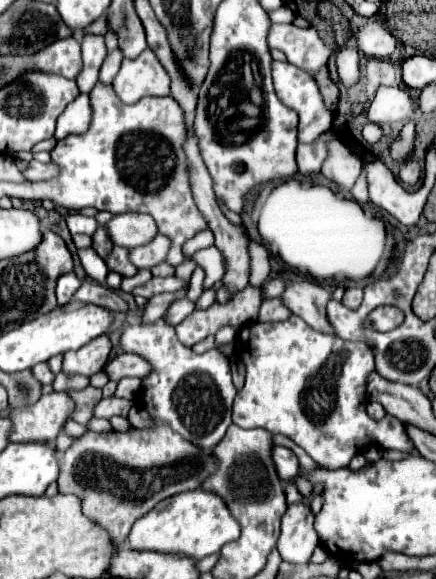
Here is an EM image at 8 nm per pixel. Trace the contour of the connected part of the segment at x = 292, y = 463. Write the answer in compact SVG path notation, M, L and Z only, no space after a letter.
M274 446L272 456L274 456L274 462L276 462L276 470L278 470L278 474L284 482L290 482L292 478L298 476L300 464L298 464L298 458L292 450L288 450L284 446Z

